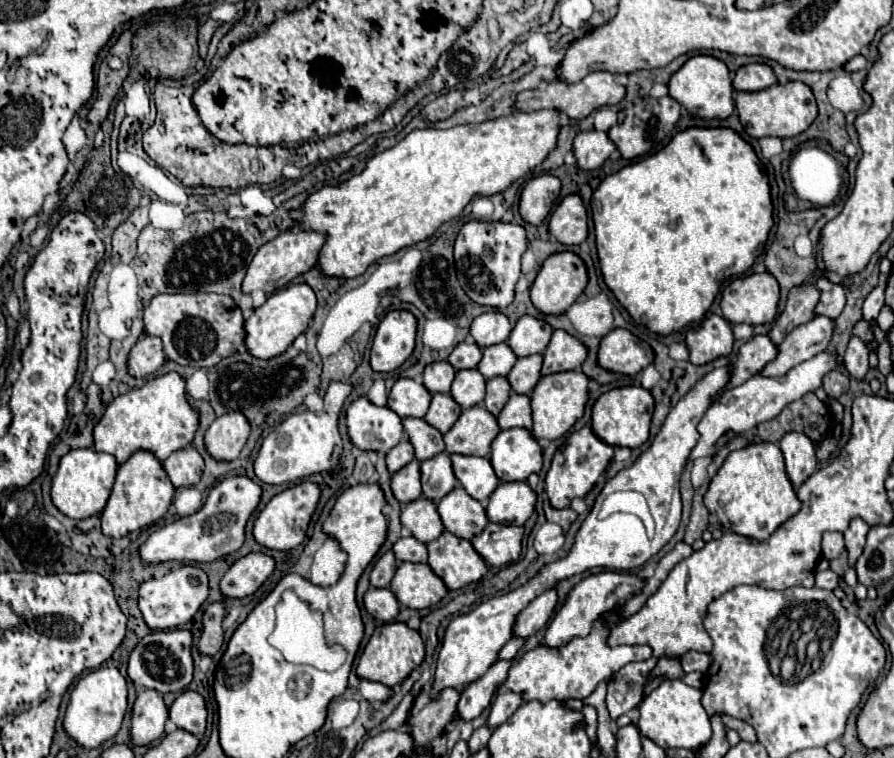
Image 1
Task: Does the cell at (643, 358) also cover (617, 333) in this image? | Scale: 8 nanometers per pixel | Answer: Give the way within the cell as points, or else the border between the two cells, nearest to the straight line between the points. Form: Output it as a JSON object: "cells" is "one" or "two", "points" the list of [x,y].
{"cells":"one","points":[[632,346]]}

